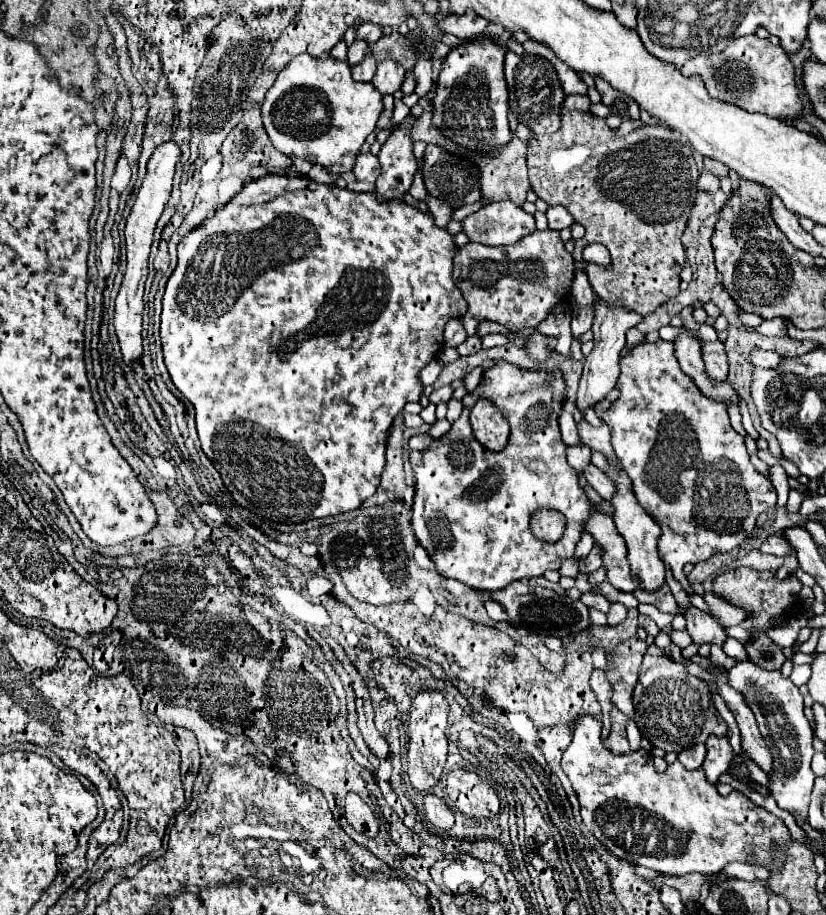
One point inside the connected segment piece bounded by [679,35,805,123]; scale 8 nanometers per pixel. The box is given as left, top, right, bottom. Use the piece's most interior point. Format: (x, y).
(753, 73)

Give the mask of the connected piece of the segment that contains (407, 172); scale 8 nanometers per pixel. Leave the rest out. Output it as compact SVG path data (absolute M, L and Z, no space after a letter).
M413 115L405 117L383 143L377 155L381 161L381 175L377 179L375 193L379 193L381 199L403 199L403 193L409 191L413 175L419 169L413 155L413 141L409 135L413 123Z

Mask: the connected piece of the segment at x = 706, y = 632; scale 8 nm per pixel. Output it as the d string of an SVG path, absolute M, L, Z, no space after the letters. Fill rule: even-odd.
M689 607L687 611L683 611L683 617L687 619L687 631L697 645L705 645L705 643L723 645L727 637L725 629L709 613Z

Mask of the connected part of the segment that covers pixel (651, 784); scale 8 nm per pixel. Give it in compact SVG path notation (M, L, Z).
M583 715L575 727L573 727L573 741L571 745L565 749L563 753L563 771L569 775L571 783L573 783L573 789L579 797L579 803L581 803L581 817L583 817L583 823L589 827L589 831L605 845L609 847L609 851L613 855L617 855L619 859L627 859L631 861L633 865L643 865L643 867L649 867L649 869L655 869L659 871L661 875L687 875L687 873L705 873L705 875L713 875L713 873L719 873L723 871L723 867L731 861L741 861L741 863L751 863L751 865L761 865L761 867L767 867L769 871L781 871L783 867L783 861L785 861L785 853L777 851L777 845L785 845L785 843L791 843L791 833L789 829L783 825L783 821L775 815L771 815L769 811L761 809L759 805L755 805L751 799L747 799L741 791L733 791L731 795L723 797L717 793L715 785L711 785L703 773L703 769L695 769L695 771L689 771L689 769L683 769L683 765L679 761L671 763L663 773L657 773L655 767L653 767L653 757L649 751L633 751L633 753L627 753L627 755L613 755L609 749L603 747L601 739L597 733L593 731L583 731L583 725L599 725L601 719L597 717L591 717L591 715Z

